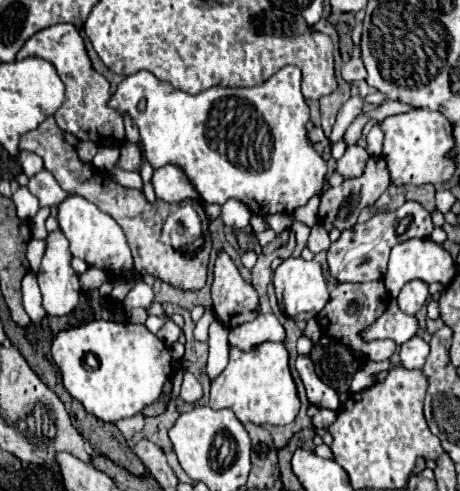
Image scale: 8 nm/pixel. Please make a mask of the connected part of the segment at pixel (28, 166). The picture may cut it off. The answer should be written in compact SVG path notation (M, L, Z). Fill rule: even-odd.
M20 151L18 161L20 161L20 165L22 165L22 171L24 171L28 177L32 177L32 175L36 175L40 169L44 169L44 165L42 165L42 161L36 157L36 153L30 153L30 151Z

